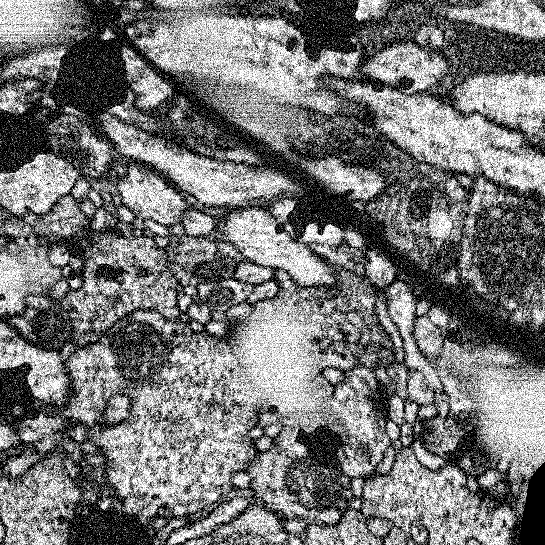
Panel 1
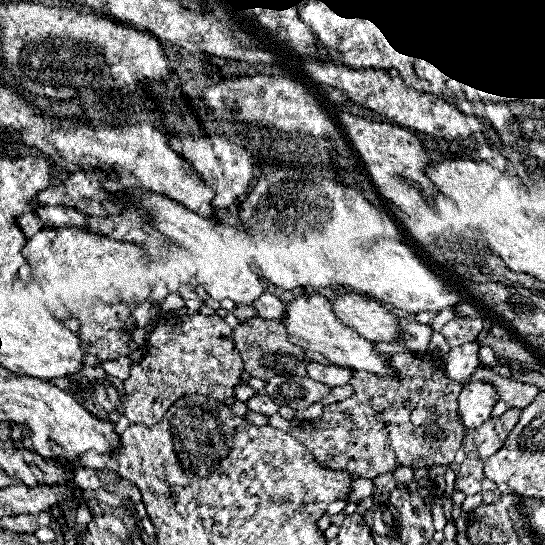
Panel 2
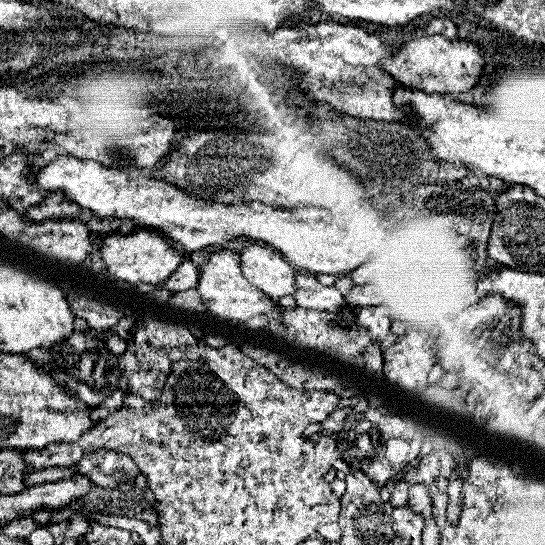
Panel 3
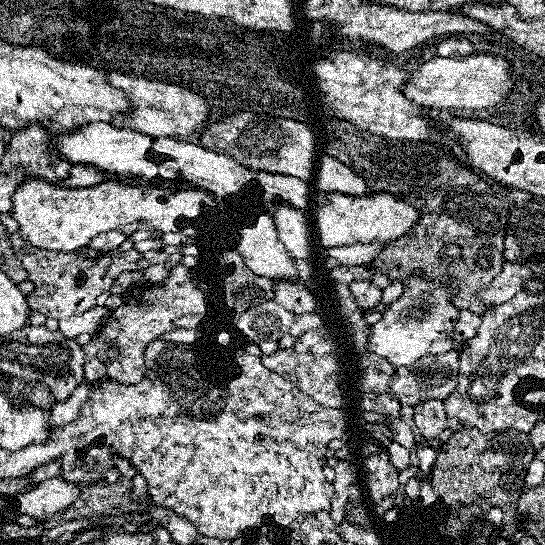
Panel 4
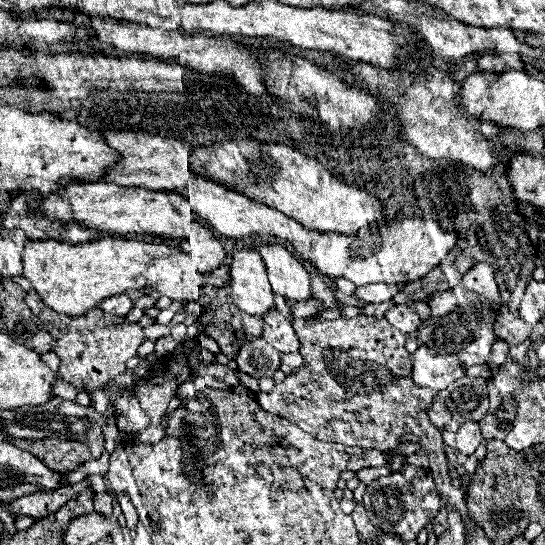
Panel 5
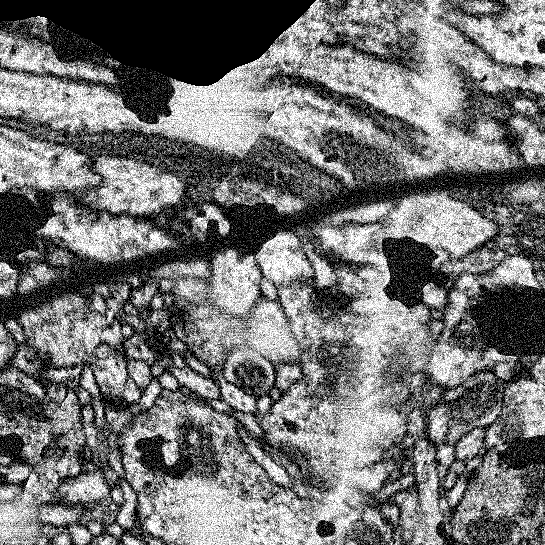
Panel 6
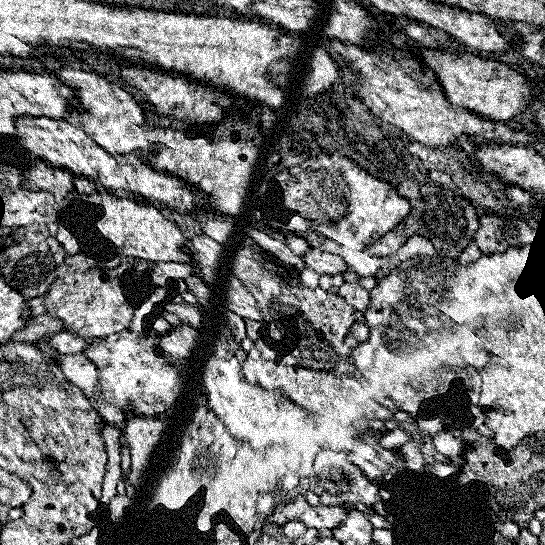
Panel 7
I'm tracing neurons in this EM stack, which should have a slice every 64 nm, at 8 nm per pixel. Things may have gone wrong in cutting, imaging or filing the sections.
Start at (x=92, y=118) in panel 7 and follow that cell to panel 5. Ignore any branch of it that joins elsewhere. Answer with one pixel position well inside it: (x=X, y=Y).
(x=157, y=163)

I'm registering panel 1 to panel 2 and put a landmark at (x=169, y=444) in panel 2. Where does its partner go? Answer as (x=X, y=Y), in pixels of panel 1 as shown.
(x=112, y=361)

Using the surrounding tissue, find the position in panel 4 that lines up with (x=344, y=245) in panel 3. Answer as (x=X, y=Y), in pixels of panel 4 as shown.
(x=342, y=226)

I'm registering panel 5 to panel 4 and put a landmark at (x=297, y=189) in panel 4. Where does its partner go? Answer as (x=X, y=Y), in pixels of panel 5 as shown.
(x=298, y=234)

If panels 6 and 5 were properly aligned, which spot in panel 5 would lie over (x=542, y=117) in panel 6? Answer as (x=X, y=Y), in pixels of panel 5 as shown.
(x=508, y=74)

